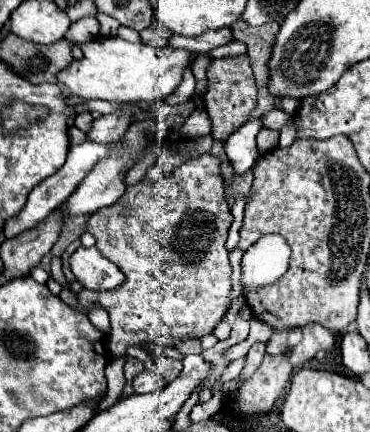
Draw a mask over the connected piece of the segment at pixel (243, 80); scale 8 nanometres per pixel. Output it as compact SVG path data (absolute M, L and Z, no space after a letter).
M248 55L212 59L208 71L208 91L204 93L204 105L212 119L212 137L224 141L250 117L250 111L256 107L256 85L254 75L248 63Z

